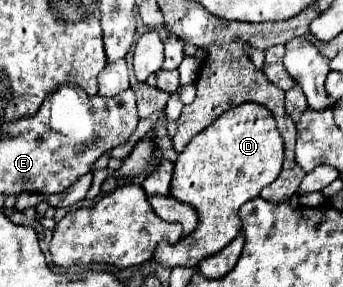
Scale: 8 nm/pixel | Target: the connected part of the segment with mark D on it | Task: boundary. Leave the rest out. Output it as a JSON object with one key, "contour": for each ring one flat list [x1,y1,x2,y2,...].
{"contour":[[247,103,225,111,215,119,215,123,195,135,175,161,171,195,197,209,199,227,191,237,185,237,175,245,159,245,153,259,163,267,193,267,199,265,201,259,221,251,241,231,237,215,239,207,259,197,261,189,277,179,281,165,283,139,269,109]]}

